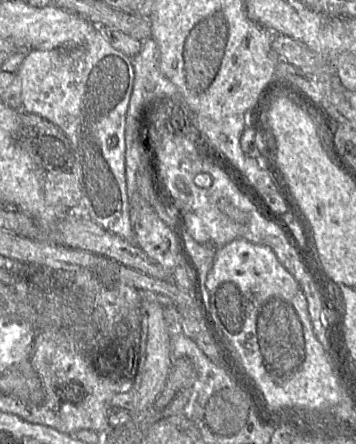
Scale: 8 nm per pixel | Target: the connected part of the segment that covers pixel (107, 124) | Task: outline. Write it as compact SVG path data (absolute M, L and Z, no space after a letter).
M95 27L92 38L83 46L27 51L17 74L21 82L21 111L37 114L52 122L71 142L75 154L71 173L76 177L82 193L81 208L71 211L85 213L105 230L128 242L135 242L126 186L127 151L135 139L140 112L140 103L129 103L134 83L132 59L112 47L101 28Z

